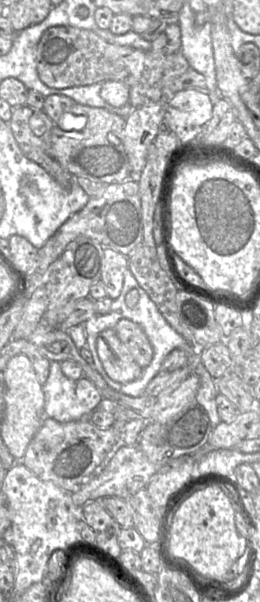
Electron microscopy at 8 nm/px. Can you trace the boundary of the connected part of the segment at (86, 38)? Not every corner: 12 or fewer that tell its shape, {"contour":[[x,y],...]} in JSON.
{"contour":[[49,27],[36,68],[50,88],[114,80],[139,108],[166,104],[189,69],[111,44],[95,32]]}

